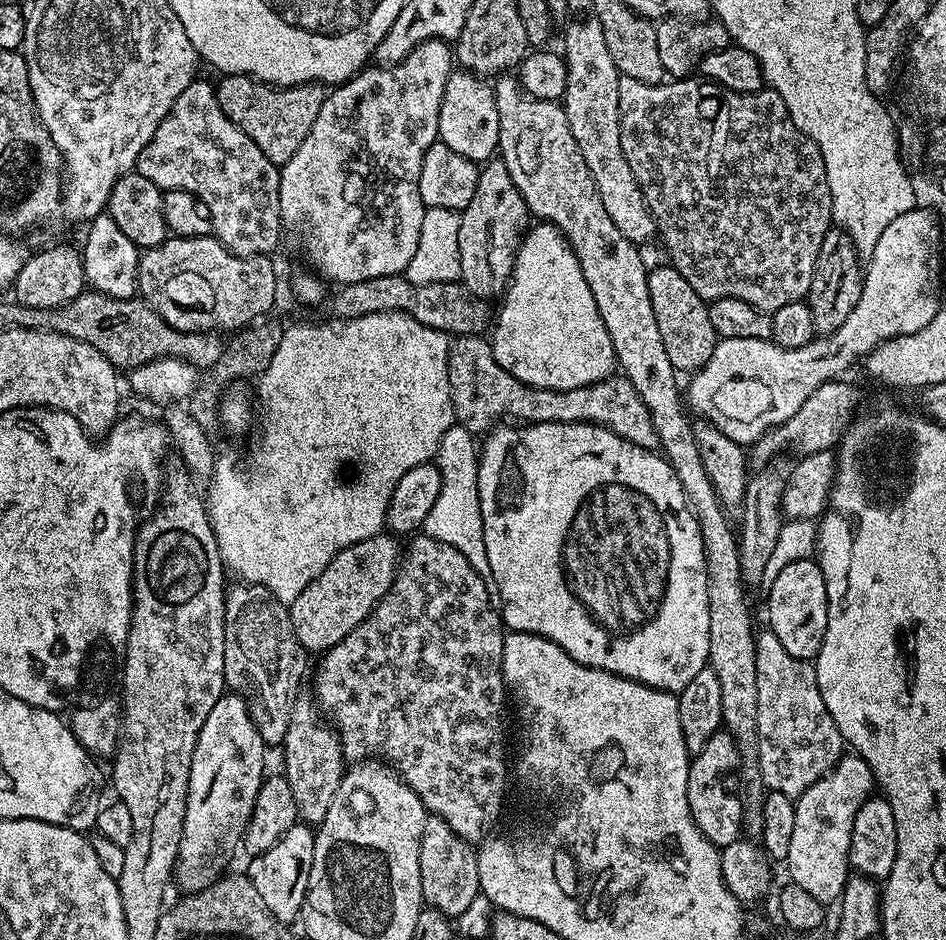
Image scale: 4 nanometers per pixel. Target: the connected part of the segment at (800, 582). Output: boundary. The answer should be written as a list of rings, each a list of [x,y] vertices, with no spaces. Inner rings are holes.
[[[809,558],[790,562],[774,578],[774,586],[766,589],[768,595],[767,627],[778,636],[779,642],[787,653],[794,658],[815,661],[822,650],[822,642],[826,634],[828,621],[828,599],[826,598],[826,582],[822,578],[822,570],[815,559]]]

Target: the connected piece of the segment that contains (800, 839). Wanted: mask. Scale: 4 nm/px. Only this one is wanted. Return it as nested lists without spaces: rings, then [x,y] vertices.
[[[844,754],[824,776],[795,799],[794,835],[786,867],[791,883],[802,886],[826,906],[839,901],[850,875],[848,851],[854,830],[854,814],[873,795],[874,781],[870,766],[860,756]]]

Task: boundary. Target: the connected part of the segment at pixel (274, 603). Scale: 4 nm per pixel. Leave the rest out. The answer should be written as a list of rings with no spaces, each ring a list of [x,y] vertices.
[[[236,582],[224,597],[224,682],[231,691],[245,697],[253,722],[258,726],[265,745],[283,745],[290,726],[290,714],[296,697],[301,695],[300,683],[308,668],[309,653],[298,642],[292,625],[289,605],[283,604],[269,588],[261,584]]]

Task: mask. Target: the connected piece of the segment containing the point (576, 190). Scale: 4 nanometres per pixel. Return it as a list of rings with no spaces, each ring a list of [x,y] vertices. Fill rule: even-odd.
[[[504,74],[497,80],[500,81],[495,81],[494,91],[500,119],[498,158],[506,170],[510,170],[510,178],[514,178],[514,186],[518,186],[529,213],[553,224],[572,245],[572,252],[582,266],[590,294],[594,294],[594,302],[612,339],[619,371],[627,376],[646,410],[650,410],[650,418],[660,438],[660,448],[675,470],[678,482],[682,482],[684,497],[688,499],[688,507],[700,527],[710,606],[708,664],[714,674],[718,674],[718,682],[722,685],[723,727],[734,738],[736,749],[740,752],[740,764],[744,768],[743,831],[759,834],[766,789],[760,777],[759,742],[756,739],[756,636],[748,614],[748,600],[744,597],[746,586],[739,570],[738,536],[728,525],[729,513],[716,496],[710,474],[706,474],[706,466],[702,466],[702,454],[692,433],[693,421],[688,420],[681,385],[680,388],[676,385],[678,370],[670,358],[666,358],[666,346],[662,346],[662,334],[658,334],[654,306],[650,306],[649,265],[644,265],[640,257],[641,249],[628,240],[626,234],[614,226],[610,214],[606,214],[606,206],[602,206],[602,198],[598,198],[594,178],[590,178],[586,158],[582,158],[582,150],[578,150],[578,142],[574,142],[574,134],[570,134],[570,122],[566,122],[563,107],[555,100],[536,100],[527,96],[515,75]]]

